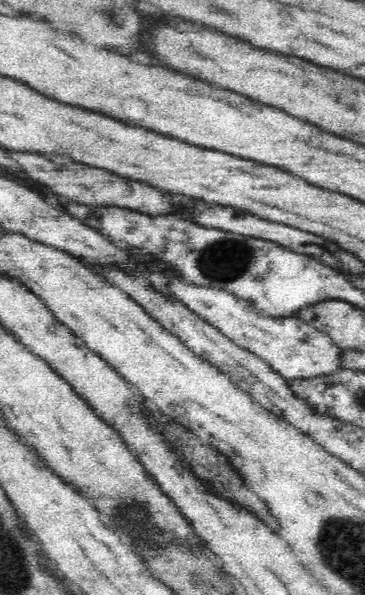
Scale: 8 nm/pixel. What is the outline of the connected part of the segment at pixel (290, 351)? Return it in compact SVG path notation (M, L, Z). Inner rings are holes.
M170 277L166 288L171 296L184 303L194 314L220 330L238 347L243 347L263 359L283 379L307 379L332 375L342 367L342 349L318 328L297 316L270 317L254 312L249 301L234 296L222 288L184 282L182 277Z

